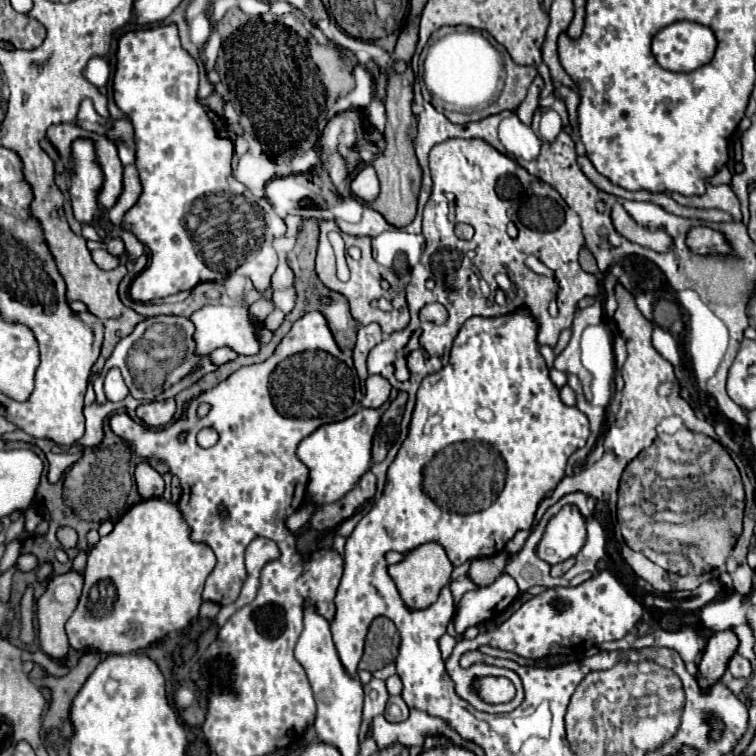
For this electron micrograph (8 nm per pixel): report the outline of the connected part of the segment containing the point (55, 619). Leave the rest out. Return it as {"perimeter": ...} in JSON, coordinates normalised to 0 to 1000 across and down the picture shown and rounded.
{"perimeter":[[[90,757],[82,762],[71,762],[63,770],[63,780],[58,788],[50,794],[50,823],[53,823],[53,854],[56,860],[74,876],[85,876],[90,862],[93,862],[93,849],[85,833],[85,825],[95,815],[95,810],[103,802],[108,786],[108,762],[103,757]]]}

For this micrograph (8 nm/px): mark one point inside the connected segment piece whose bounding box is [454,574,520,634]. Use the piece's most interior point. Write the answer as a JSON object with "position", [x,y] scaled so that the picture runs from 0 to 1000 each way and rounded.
{"position":[636,799]}

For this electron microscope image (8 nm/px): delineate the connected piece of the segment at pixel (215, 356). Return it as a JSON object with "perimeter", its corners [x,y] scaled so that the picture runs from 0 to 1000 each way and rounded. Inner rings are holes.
{"perimeter":[[[291,460],[291,463],[283,463],[283,466],[278,468],[278,479],[286,481],[286,484],[294,484],[294,481],[310,476],[312,471],[315,471],[315,468],[307,466],[307,463],[302,463],[302,460]]]}

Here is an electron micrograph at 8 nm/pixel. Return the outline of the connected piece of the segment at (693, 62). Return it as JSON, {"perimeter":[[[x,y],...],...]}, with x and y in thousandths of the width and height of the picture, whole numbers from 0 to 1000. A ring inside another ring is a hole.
{"perimeter":[[[892,29],[862,53],[868,82],[889,95],[915,95],[937,85],[947,69],[947,48],[921,29]]]}

